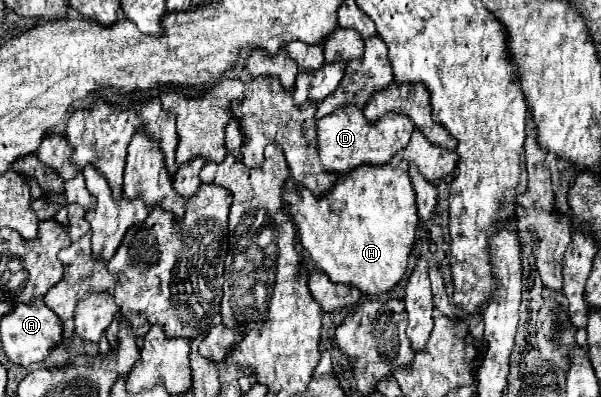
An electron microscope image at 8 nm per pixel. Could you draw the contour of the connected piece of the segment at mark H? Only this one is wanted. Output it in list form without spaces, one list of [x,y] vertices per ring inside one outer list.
[[[363,165],[355,169],[351,175],[341,177],[333,185],[333,189],[321,197],[317,197],[311,189],[295,189],[289,185],[289,181],[285,181],[283,211],[295,223],[299,243],[303,245],[303,249],[311,255],[317,267],[329,275],[331,281],[355,285],[361,293],[375,297],[379,293],[387,293],[389,289],[393,289],[405,275],[409,253],[415,241],[415,227],[419,221],[415,193],[407,171],[391,165]]]

